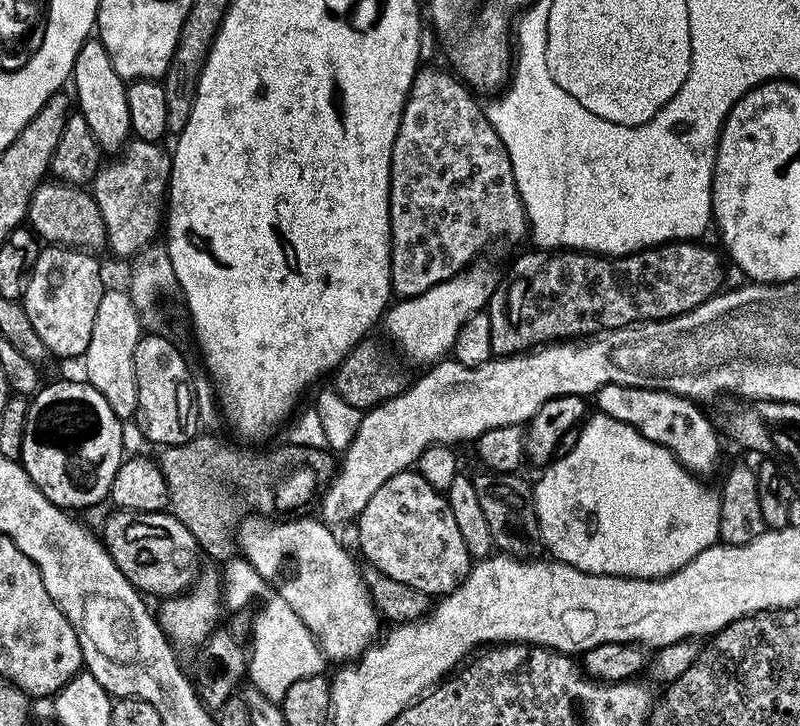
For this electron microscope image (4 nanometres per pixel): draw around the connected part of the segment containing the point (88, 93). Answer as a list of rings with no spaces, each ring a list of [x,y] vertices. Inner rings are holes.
[[[90,38],[78,52],[75,66],[71,74],[72,87],[76,90],[74,98],[78,100],[79,115],[86,118],[91,133],[99,143],[100,149],[106,154],[119,153],[131,135],[129,126],[129,106],[126,101],[127,83],[114,70],[109,52],[98,38]]]

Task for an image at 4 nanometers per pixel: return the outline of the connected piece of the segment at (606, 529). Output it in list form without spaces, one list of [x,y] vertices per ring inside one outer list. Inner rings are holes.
[[[596,414],[596,417],[592,421],[590,420],[579,429],[580,437],[577,445],[569,452],[563,453],[559,458],[553,459],[541,471],[545,472],[541,474],[540,481],[535,481],[534,484],[532,504],[536,510],[538,536],[539,539],[540,536],[544,539],[545,546],[552,551],[549,553],[555,559],[561,560],[563,564],[574,566],[583,572],[593,572],[599,576],[632,576],[635,580],[656,580],[659,576],[668,576],[671,572],[676,572],[682,566],[686,566],[698,554],[702,554],[702,550],[712,547],[713,544],[719,541],[720,497],[713,489],[711,492],[704,485],[707,483],[703,479],[697,478],[689,472],[669,448],[664,448],[661,444],[647,440],[641,432],[630,427],[626,422],[620,422],[603,414]]]

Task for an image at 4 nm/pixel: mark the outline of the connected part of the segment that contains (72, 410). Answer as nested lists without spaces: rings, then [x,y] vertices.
[[[80,380],[45,383],[31,397],[19,458],[42,494],[65,510],[88,508],[99,500],[107,501],[114,474],[118,474],[118,466],[126,456],[125,425],[110,410],[110,402],[92,384]]]

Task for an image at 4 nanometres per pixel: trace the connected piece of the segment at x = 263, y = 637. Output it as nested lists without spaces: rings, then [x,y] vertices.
[[[278,594],[272,596],[254,616],[252,644],[250,640],[246,672],[248,678],[251,678],[249,681],[253,687],[266,694],[271,701],[279,703],[285,697],[286,690],[294,682],[300,678],[321,675],[325,671],[326,658],[320,649],[320,645],[310,634],[310,630],[306,629],[306,624],[302,622],[298,614],[294,613],[294,610],[290,609],[286,600]]]

